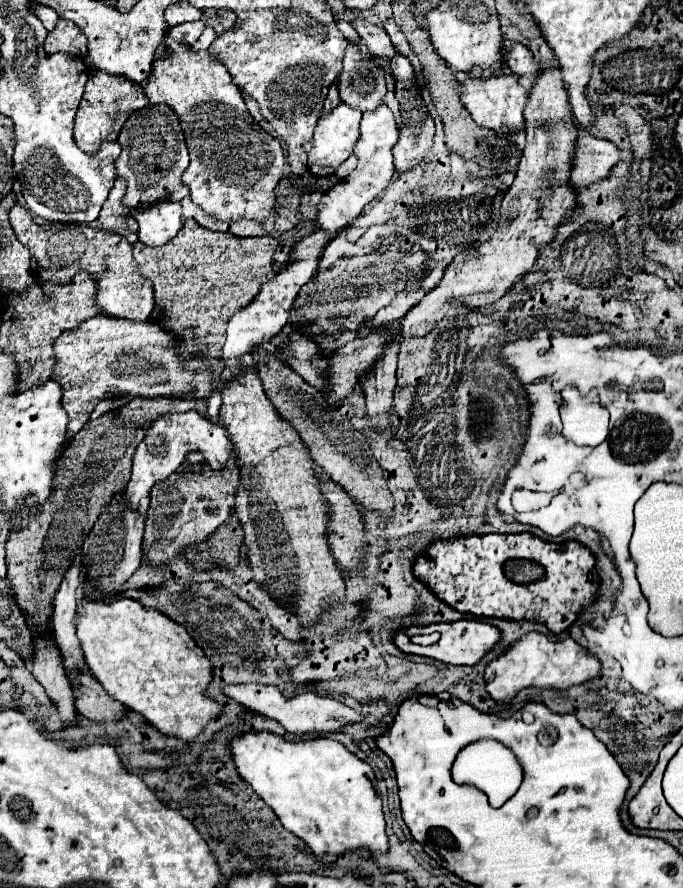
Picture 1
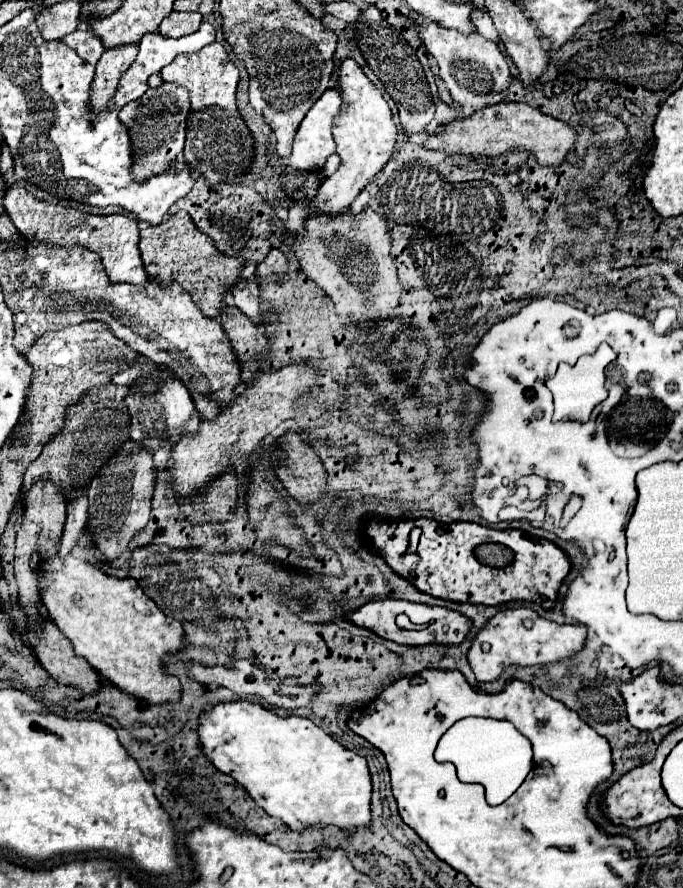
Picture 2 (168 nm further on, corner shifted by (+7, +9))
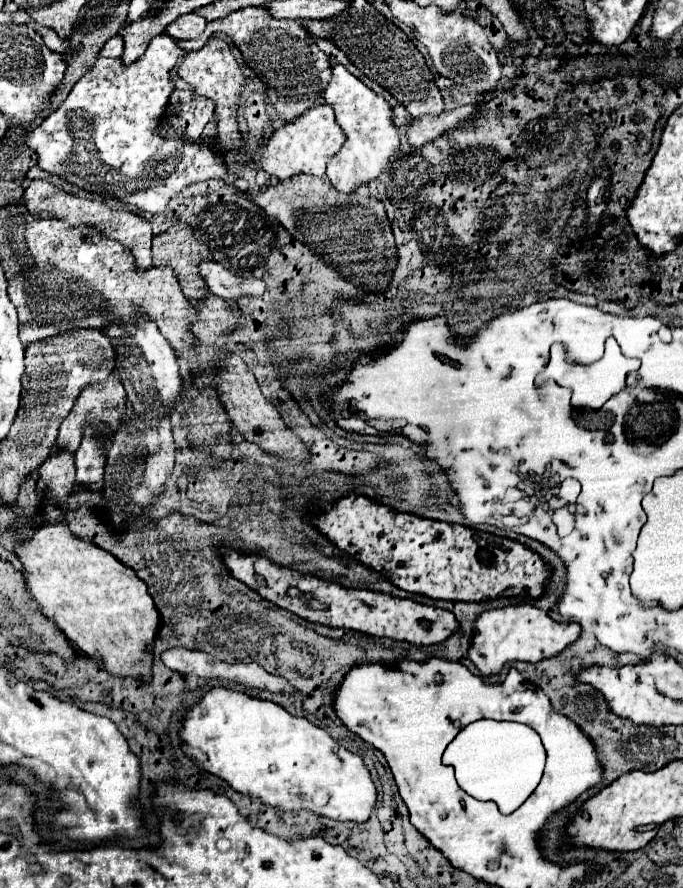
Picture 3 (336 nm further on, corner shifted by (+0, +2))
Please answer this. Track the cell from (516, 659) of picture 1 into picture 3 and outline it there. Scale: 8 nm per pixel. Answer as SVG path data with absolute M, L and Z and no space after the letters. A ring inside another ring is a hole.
M532 603L506 605L500 609L488 609L480 613L480 617L474 621L474 633L472 633L468 657L480 669L480 673L486 679L490 679L510 661L536 663L546 657L554 657L564 647L574 643L578 635L580 635L578 623L558 623L550 619L542 609L534 607Z

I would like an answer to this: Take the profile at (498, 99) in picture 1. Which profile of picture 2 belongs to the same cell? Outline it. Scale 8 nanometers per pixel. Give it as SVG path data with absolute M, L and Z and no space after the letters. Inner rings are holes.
M417 18L419 24L419 38L425 44L427 52L437 60L439 64L439 76L447 84L451 98L459 106L469 106L473 112L485 110L485 106L493 106L497 102L505 102L505 90L511 84L511 72L507 66L505 54L499 50L499 46L479 34L463 36L457 30L447 30L437 26L429 18Z

